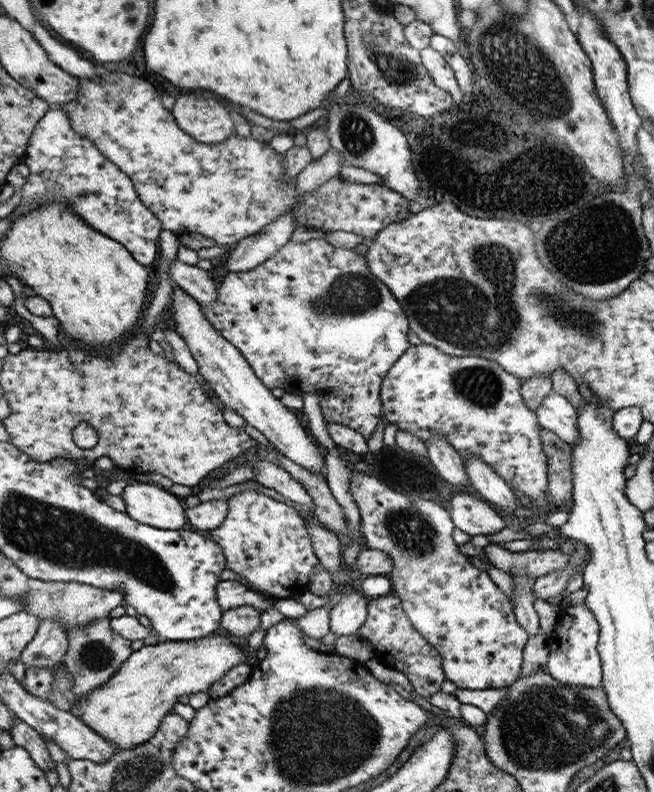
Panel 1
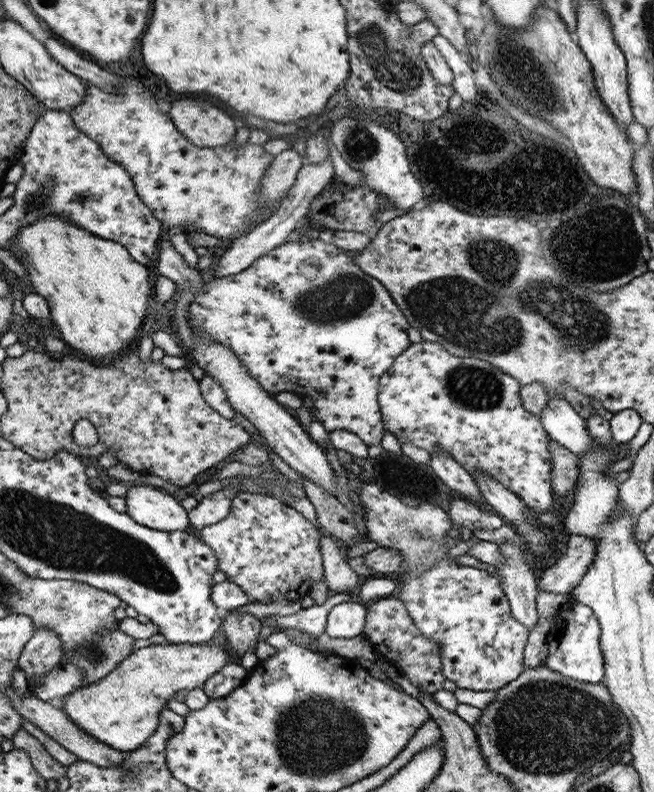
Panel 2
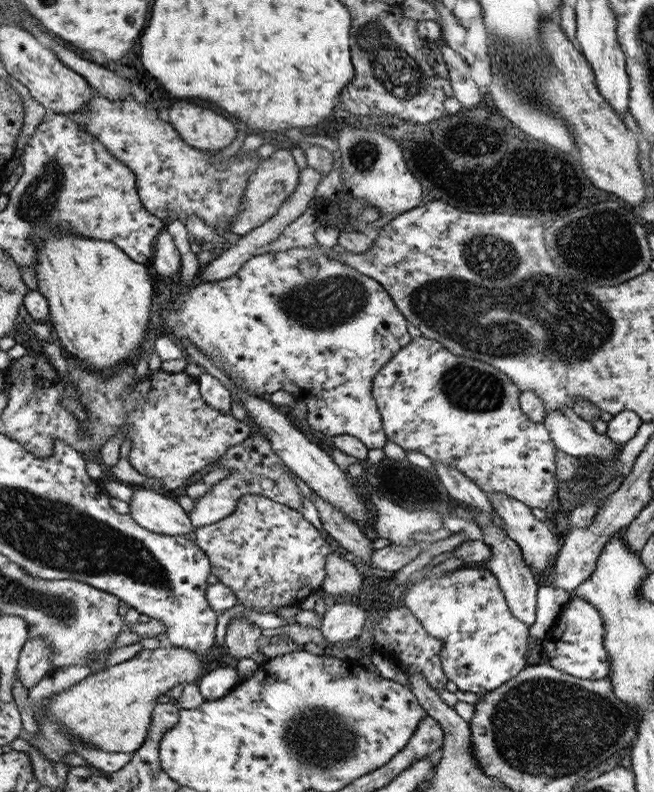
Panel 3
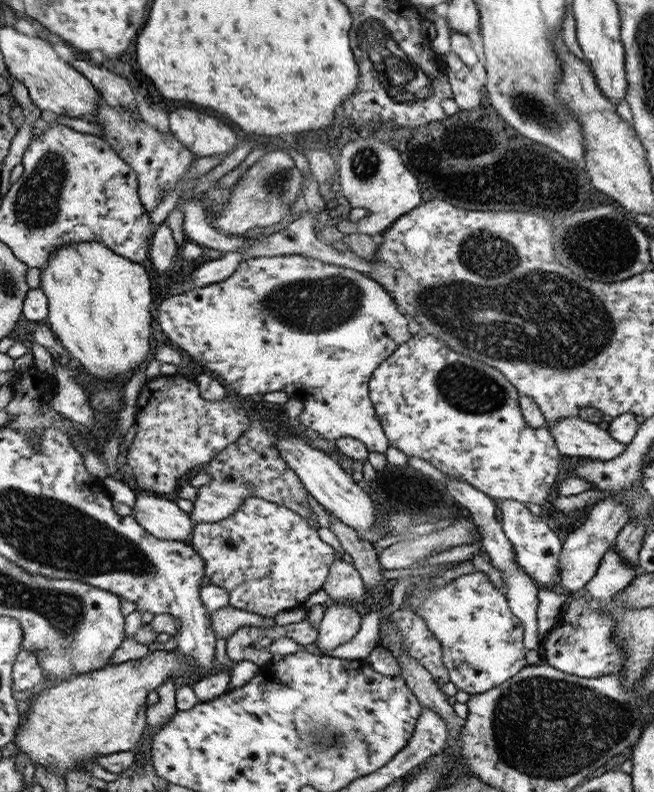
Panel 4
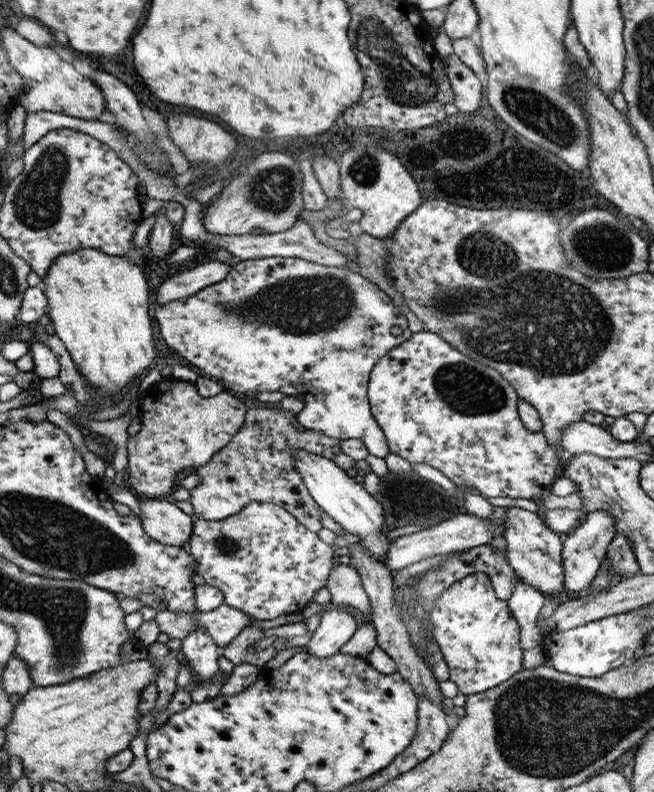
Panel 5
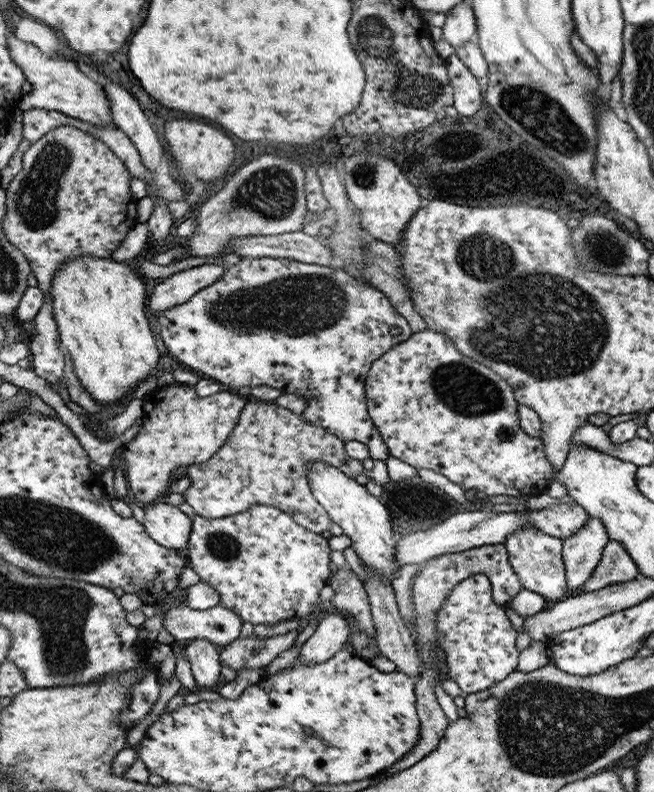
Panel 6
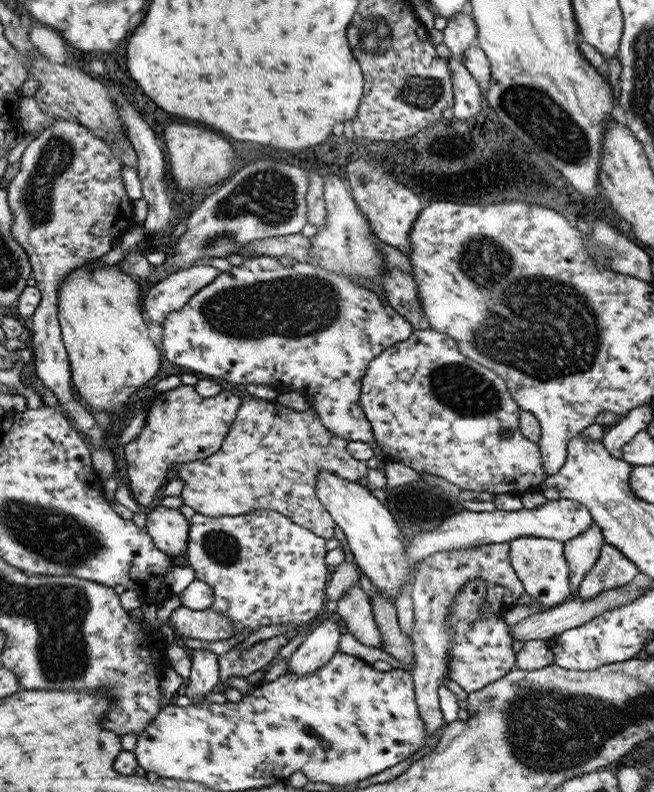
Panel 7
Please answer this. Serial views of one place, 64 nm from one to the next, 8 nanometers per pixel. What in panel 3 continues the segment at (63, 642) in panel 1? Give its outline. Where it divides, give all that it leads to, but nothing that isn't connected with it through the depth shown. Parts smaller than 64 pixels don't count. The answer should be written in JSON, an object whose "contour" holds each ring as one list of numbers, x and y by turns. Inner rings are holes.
{"contour":[[29,640,17,662,18,680,23,687,32,689,50,672,52,646,46,640]]}

